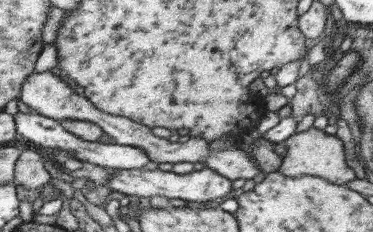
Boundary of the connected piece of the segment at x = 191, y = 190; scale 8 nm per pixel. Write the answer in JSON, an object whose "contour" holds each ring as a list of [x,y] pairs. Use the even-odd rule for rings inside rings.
{"contour":[[[206,168],[200,169],[200,171],[190,171],[186,175],[176,175],[171,171],[159,170],[110,170],[108,177],[105,186],[112,191],[118,191],[128,197],[133,196],[137,199],[159,196],[166,198],[166,200],[181,199],[184,202],[204,203],[206,201],[220,201],[220,198],[231,190],[231,182],[226,177],[221,177],[218,173],[214,173],[212,169]]]}

